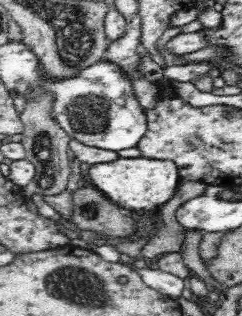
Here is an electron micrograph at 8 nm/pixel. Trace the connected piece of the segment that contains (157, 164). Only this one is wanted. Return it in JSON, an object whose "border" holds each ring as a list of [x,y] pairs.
{"border":[[[146,157],[123,158],[108,163],[95,164],[89,169],[89,184],[101,190],[116,204],[130,210],[152,210],[160,204],[168,202],[180,185],[179,168],[171,160],[156,160]]]}

